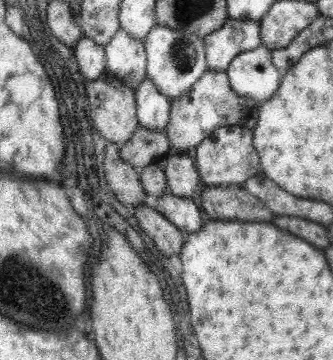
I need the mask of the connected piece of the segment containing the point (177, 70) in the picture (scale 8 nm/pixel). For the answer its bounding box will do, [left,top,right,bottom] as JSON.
[141,25,207,101]

